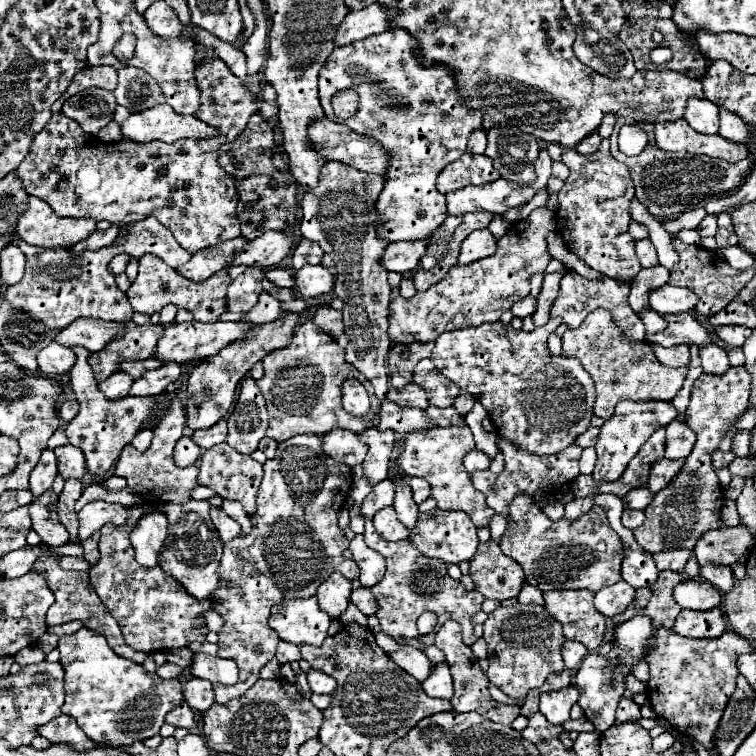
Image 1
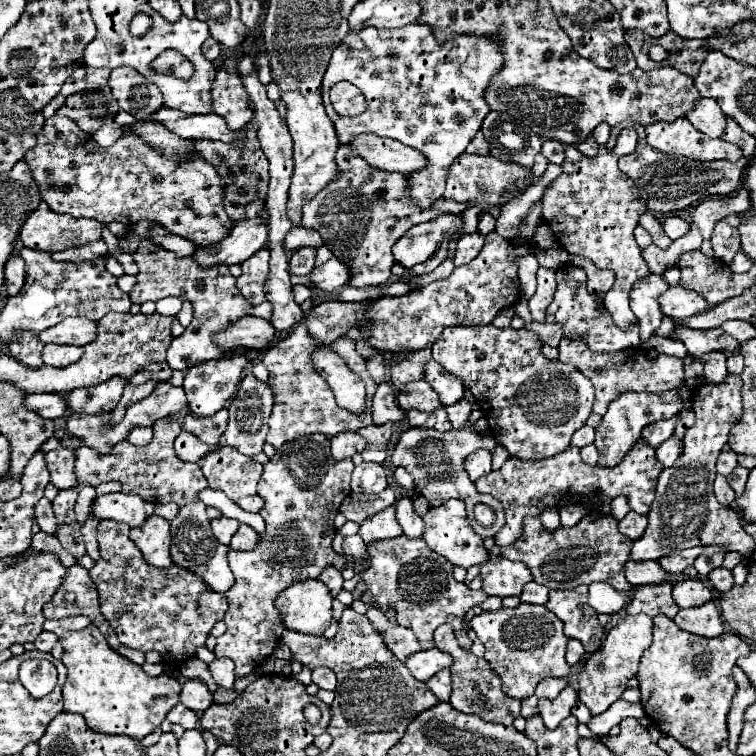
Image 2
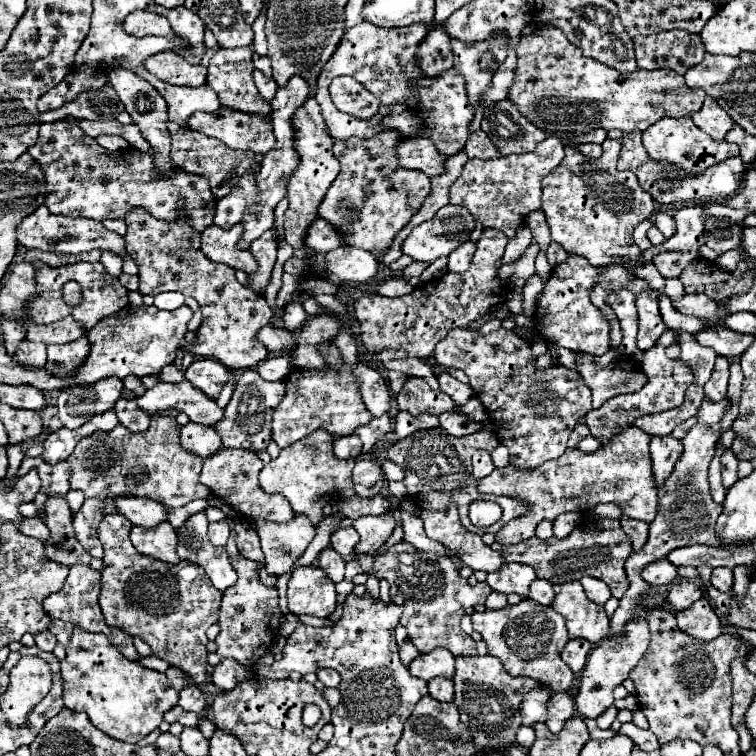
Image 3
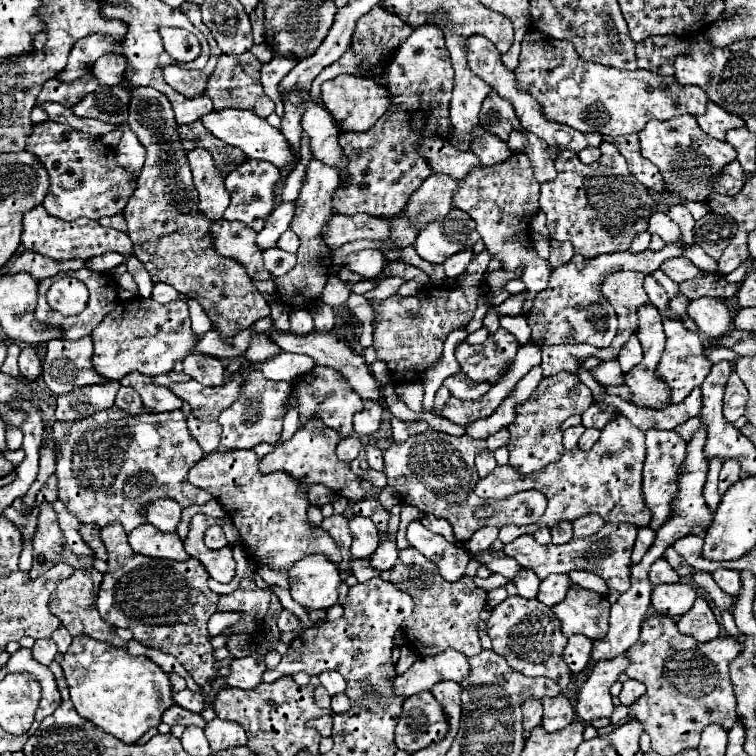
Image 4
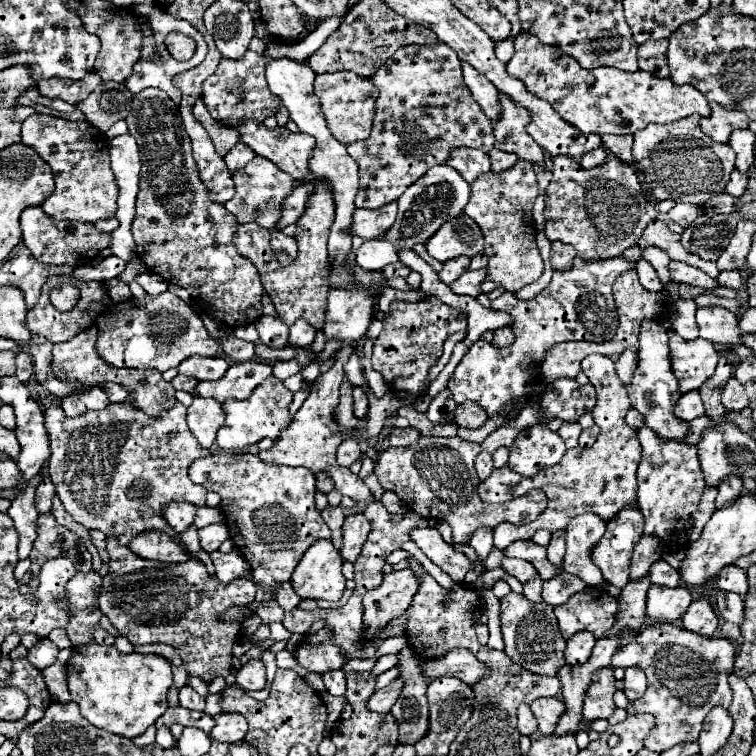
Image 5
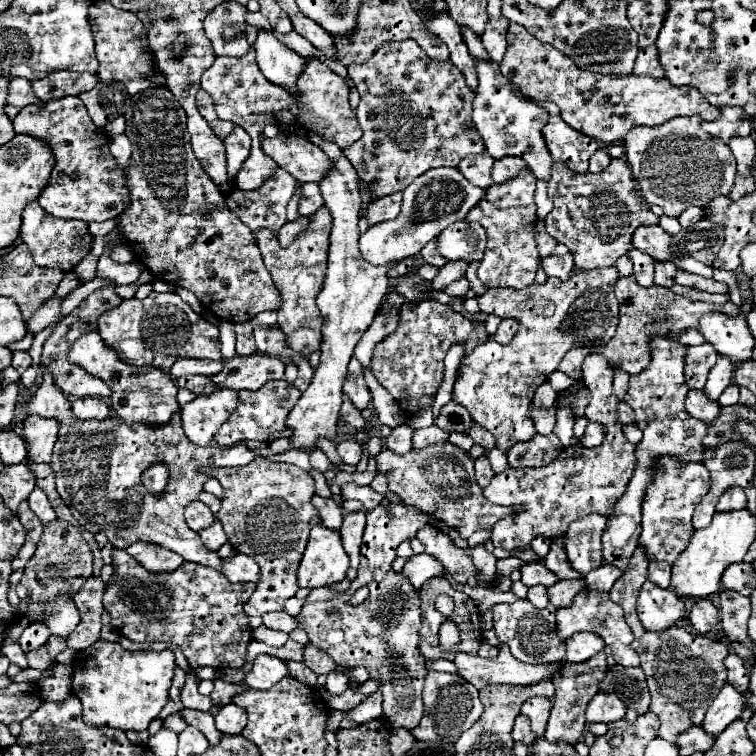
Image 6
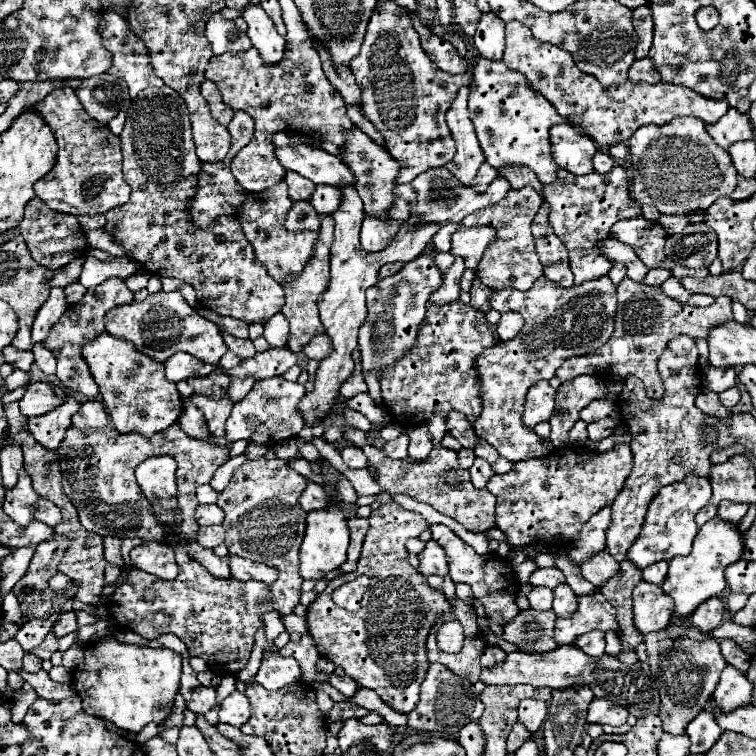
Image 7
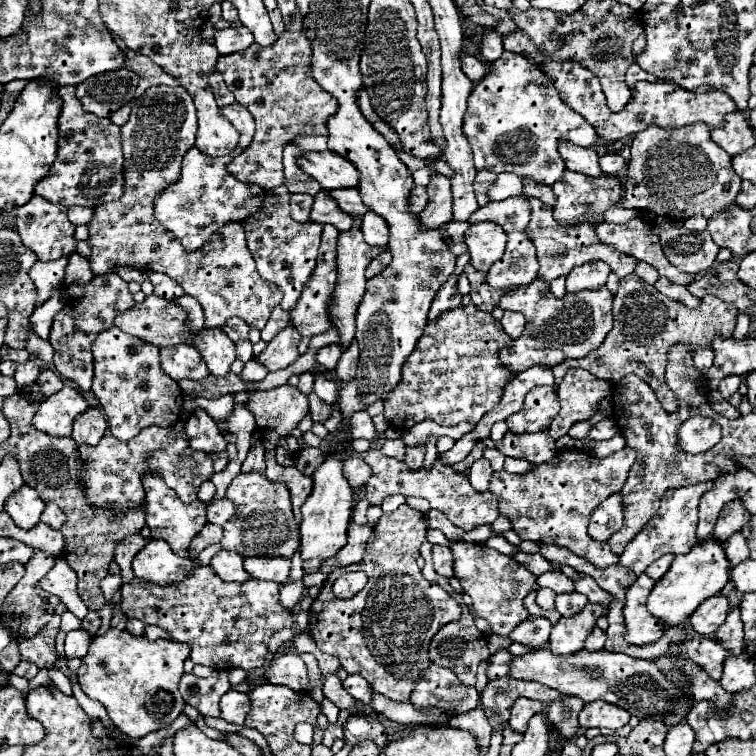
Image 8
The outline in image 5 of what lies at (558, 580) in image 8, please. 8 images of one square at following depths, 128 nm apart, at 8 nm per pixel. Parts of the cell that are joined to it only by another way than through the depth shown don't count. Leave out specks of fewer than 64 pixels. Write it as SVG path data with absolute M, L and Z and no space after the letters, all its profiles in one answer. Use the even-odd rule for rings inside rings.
M504 556L502 562L500 562L500 568L504 568L510 576L518 578L522 584L526 584L528 580L532 580L532 578L538 576L538 572L536 572L534 566L530 566L526 560L518 560L518 558Z

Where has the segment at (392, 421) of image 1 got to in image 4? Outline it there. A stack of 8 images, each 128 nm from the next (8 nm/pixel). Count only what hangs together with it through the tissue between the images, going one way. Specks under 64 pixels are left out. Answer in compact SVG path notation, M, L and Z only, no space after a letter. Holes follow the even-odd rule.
M270 330L268 332L270 340L282 348L284 352L294 352L294 354L304 354L310 356L318 366L330 366L336 372L340 372L348 384L352 386L352 390L362 398L362 400L370 400L370 402L378 402L380 400L380 382L376 382L376 378L370 372L370 366L364 362L364 358L360 354L356 354L336 332L310 332L310 336L294 336L292 332L278 332L278 330Z

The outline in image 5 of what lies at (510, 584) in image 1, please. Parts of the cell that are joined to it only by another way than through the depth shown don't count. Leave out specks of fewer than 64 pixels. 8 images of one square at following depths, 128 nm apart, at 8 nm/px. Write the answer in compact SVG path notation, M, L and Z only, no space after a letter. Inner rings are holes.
M534 578L534 580L528 580L528 582L524 584L524 592L522 592L522 594L524 594L530 602L542 602L540 592L542 592L542 580L540 580L540 578Z

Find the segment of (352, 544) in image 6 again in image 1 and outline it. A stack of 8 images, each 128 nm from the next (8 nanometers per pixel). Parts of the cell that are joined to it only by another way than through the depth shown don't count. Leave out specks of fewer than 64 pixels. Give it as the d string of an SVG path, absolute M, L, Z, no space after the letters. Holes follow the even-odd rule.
M392 506L388 508L382 508L376 516L374 516L374 528L376 532L384 538L384 540L392 540L392 542L398 542L402 538L408 538L408 530L406 526L402 526L402 522L398 520L396 512Z

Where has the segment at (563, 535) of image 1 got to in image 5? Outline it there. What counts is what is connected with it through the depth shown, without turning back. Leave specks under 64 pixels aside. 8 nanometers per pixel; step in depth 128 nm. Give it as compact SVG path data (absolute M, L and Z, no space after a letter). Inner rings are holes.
M638 508L620 510L608 524L606 534L592 548L590 558L602 570L604 580L624 588L630 580L630 556L636 540L642 536L644 518ZM516 540L514 544L510 544L504 550L504 554L512 556L512 558L528 560L538 570L538 574L540 574L542 580L550 580L550 578L556 576L556 568L546 558L546 548L534 544L532 540Z

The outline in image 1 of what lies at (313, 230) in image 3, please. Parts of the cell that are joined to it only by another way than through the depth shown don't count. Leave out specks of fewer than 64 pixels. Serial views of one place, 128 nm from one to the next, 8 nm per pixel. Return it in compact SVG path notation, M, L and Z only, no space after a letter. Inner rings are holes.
M264 232L256 240L250 240L246 248L242 248L242 252L238 252L238 256L234 256L234 262L230 264L232 266L246 264L246 266L268 270L268 266L280 264L290 248L292 248L292 240L288 234Z

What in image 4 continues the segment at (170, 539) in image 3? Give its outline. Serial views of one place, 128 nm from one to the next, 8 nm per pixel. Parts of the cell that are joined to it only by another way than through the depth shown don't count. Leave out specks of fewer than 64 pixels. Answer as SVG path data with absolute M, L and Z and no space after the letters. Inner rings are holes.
M142 524L128 534L128 542L134 552L152 558L170 558L184 562L188 558L182 540L176 532L160 532L152 524Z

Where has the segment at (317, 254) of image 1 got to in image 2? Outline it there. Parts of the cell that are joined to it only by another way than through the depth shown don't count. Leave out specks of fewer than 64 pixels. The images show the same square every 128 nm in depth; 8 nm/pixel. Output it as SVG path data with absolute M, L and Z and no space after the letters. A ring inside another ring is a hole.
M298 248L290 252L290 272L298 276L308 276L314 268L314 258L316 258L316 248Z

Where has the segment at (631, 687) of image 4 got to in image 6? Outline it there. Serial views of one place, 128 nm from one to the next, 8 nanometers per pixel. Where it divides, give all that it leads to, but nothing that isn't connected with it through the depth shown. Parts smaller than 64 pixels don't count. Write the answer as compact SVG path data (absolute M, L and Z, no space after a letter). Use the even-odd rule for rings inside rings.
M584 588L582 592L578 592L578 596L574 596L570 606L556 610L556 630L562 640L570 638L574 632L594 632L612 648L612 654L616 656L616 662L620 666L630 668L630 666L640 664L638 654L630 648L632 630L624 620L622 608L610 600L608 592L598 592L598 590L590 590L590 588Z

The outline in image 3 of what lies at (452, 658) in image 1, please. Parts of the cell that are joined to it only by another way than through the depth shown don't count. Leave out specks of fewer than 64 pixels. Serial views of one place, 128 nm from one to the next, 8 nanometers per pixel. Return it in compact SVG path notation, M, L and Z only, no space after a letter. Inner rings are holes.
M456 656L454 704L460 710L460 720L474 734L474 744L492 752L494 748L512 744L520 726L520 702L526 692L540 684L532 678L512 678L494 656Z

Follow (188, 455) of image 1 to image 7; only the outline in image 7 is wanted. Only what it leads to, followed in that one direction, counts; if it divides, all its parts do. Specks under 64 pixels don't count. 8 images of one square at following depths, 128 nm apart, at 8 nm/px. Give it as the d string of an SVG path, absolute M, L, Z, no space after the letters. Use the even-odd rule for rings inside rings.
M232 378L232 380L230 380L230 386L228 386L228 392L226 392L228 400L230 400L232 404L236 404L238 400L242 400L242 398L250 392L252 384L254 384L252 378L250 378L250 380L248 380L248 378ZM186 404L184 406L184 412L180 416L180 426L182 430L190 436L190 438L196 438L196 440L208 440L210 438L210 432L208 432L208 426L206 426L206 418L202 414L202 410L194 404Z

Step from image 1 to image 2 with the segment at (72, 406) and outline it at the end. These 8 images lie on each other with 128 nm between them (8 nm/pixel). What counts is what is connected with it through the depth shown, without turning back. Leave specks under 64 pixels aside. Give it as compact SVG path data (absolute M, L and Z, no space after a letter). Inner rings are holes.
M28 394L26 406L44 418L56 420L66 414L66 400L58 394Z

